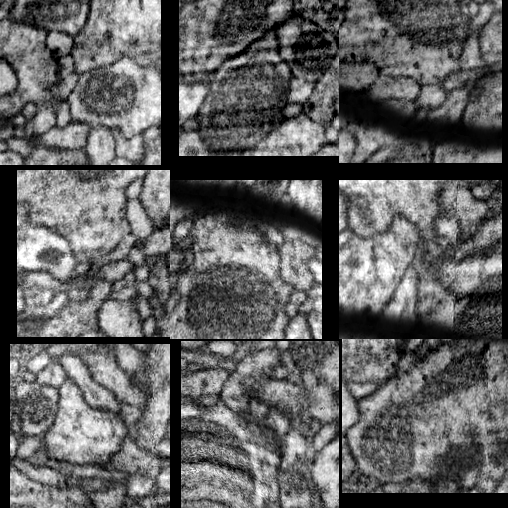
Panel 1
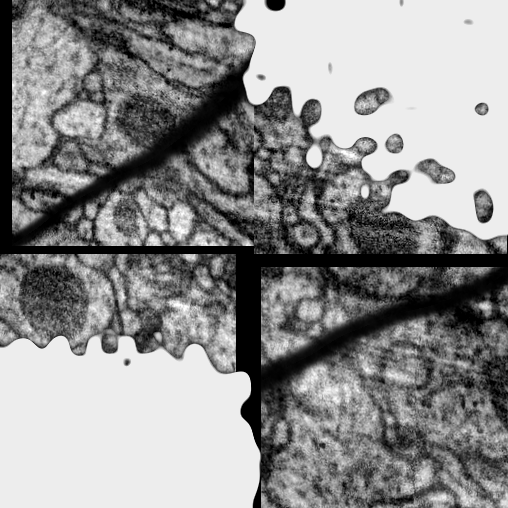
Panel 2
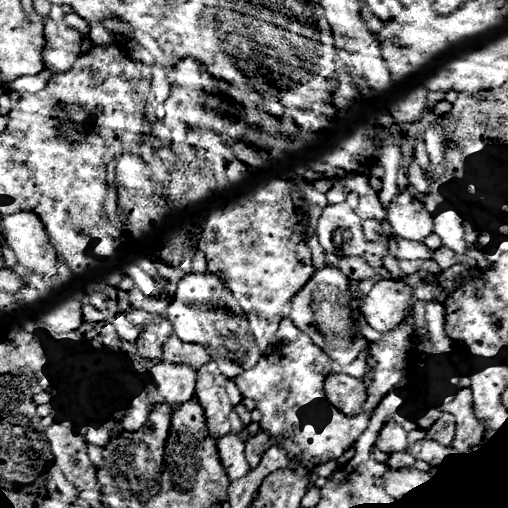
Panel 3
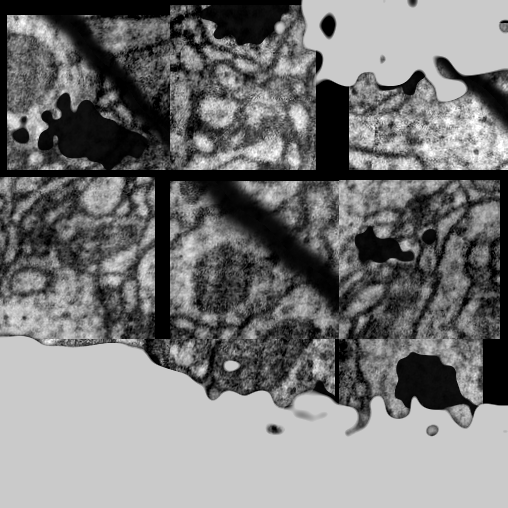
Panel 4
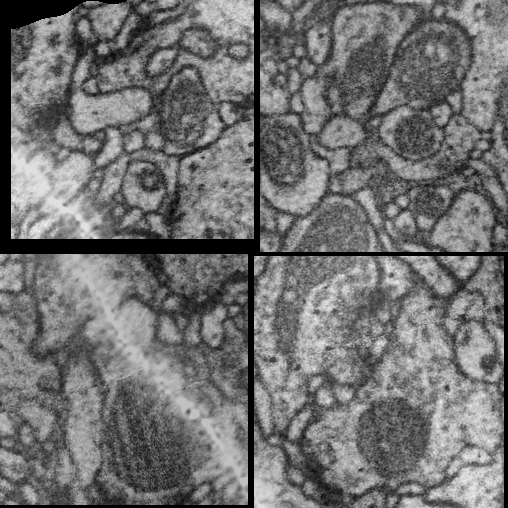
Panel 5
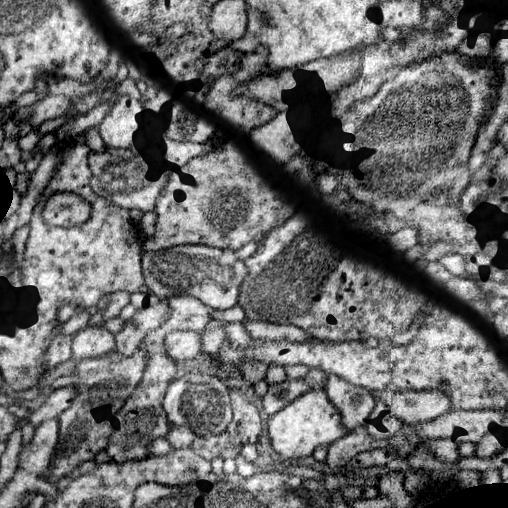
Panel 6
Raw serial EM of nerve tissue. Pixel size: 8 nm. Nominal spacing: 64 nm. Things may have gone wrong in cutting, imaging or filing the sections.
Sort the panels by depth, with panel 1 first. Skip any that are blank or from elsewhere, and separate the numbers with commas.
1, 5, 3, 6, 4, 2

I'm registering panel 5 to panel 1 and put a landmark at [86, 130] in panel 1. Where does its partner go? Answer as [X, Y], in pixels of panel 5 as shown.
[306, 129]

